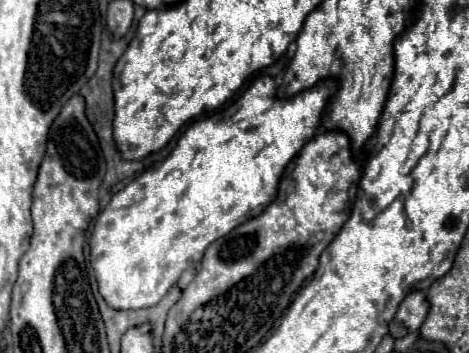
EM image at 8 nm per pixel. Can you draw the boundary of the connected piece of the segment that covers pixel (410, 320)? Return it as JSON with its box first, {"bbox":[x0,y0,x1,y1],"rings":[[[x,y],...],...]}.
{"bbox":[390,289,428,337],"rings":[[[416,289],[412,293],[406,295],[406,299],[400,303],[396,317],[390,323],[390,335],[392,337],[402,337],[408,331],[416,331],[420,329],[420,325],[424,323],[426,315],[428,315],[428,299],[426,293]]]}

